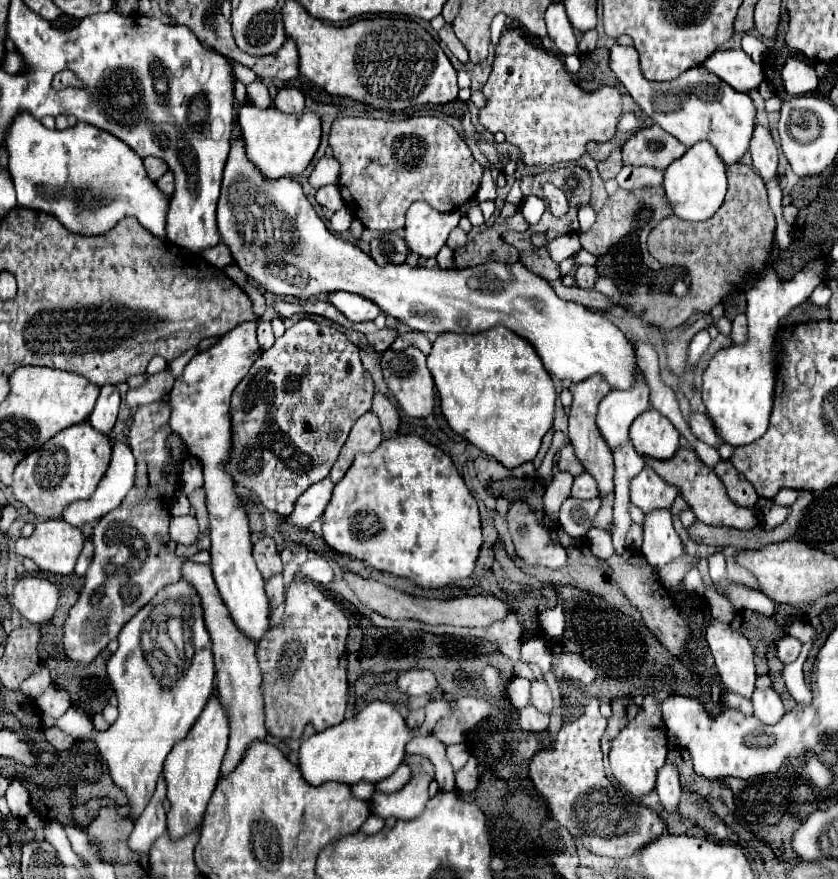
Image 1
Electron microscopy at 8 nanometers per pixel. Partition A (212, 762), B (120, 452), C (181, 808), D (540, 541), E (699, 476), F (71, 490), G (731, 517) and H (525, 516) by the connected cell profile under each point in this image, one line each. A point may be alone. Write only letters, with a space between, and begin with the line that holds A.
A C
B
D H
E G
F

